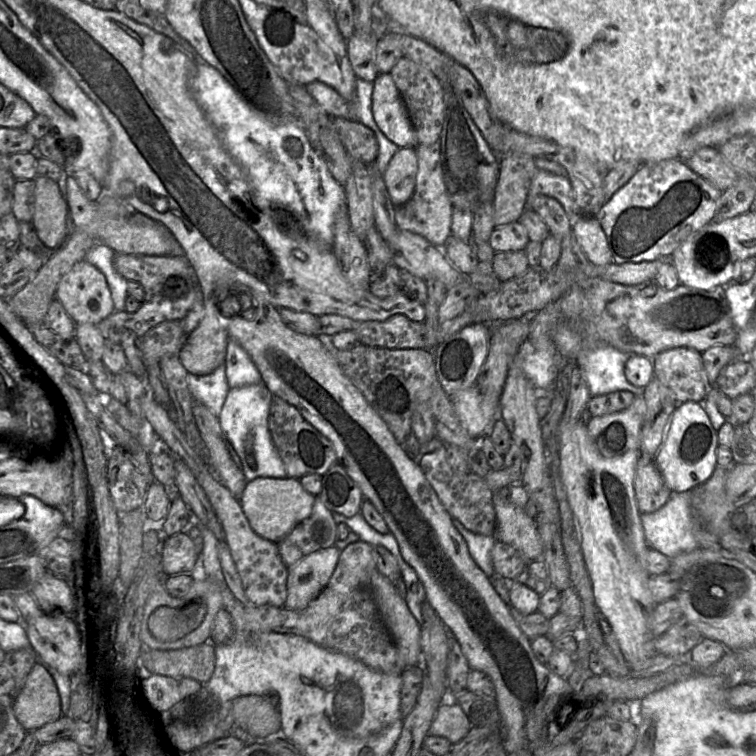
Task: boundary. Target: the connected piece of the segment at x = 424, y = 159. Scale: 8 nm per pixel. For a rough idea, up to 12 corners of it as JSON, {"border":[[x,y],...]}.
{"border":[[440,141],[417,145],[411,198],[395,206],[398,229],[442,248],[453,206]]}

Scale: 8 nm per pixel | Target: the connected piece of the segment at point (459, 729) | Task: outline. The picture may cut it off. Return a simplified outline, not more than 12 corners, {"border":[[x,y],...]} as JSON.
{"border":[[455,699],[439,706],[429,733],[452,744],[471,722]]}

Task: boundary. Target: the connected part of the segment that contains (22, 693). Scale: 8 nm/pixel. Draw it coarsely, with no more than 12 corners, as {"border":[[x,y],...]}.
{"border":[[34,664],[14,698],[17,721],[34,732],[63,716],[57,685]]}

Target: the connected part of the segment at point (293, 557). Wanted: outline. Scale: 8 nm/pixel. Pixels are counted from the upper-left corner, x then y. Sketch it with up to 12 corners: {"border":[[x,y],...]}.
{"border":[[315,496],[310,516],[276,544],[288,568],[333,546],[337,525]]}

